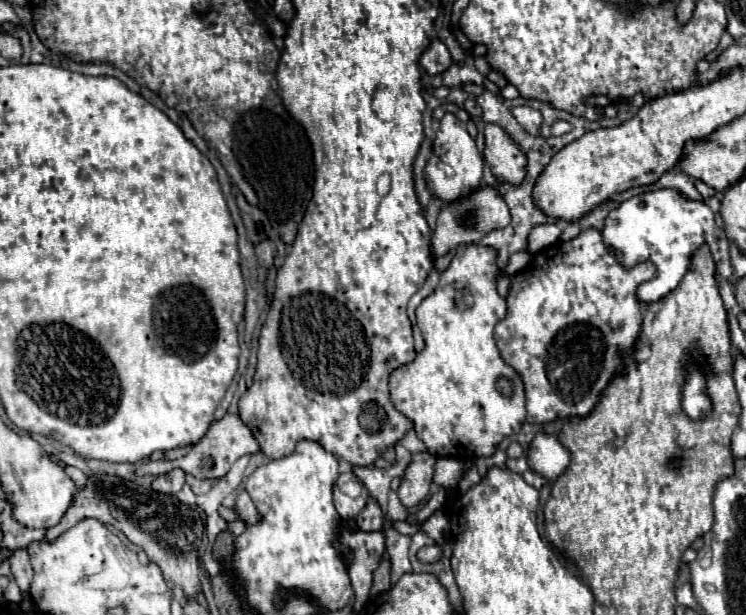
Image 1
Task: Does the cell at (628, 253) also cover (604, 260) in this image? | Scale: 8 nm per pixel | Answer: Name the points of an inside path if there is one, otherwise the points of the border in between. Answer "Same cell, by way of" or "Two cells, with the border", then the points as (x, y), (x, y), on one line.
Two cells, with the border (601, 233), (605, 244), (625, 268), (631, 269), (637, 266), (637, 264), (648, 261), (651, 261), (654, 265)

